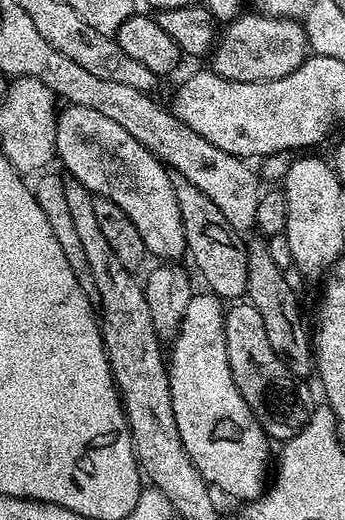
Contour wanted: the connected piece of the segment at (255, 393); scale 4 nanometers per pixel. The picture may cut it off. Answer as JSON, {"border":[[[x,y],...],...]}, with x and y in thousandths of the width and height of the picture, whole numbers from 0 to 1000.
{"border":[[[672,583],[655,594],[646,617],[652,681],[664,681],[664,712],[675,719],[675,735],[687,735],[687,750],[699,750],[710,773],[733,788],[745,812],[777,840],[852,838],[890,817],[907,790],[901,754],[878,740],[887,737],[849,721],[826,696],[803,688],[803,681],[791,681],[791,665],[780,665],[780,648],[771,646],[768,627],[757,619],[757,604],[745,604],[728,583]]]}

